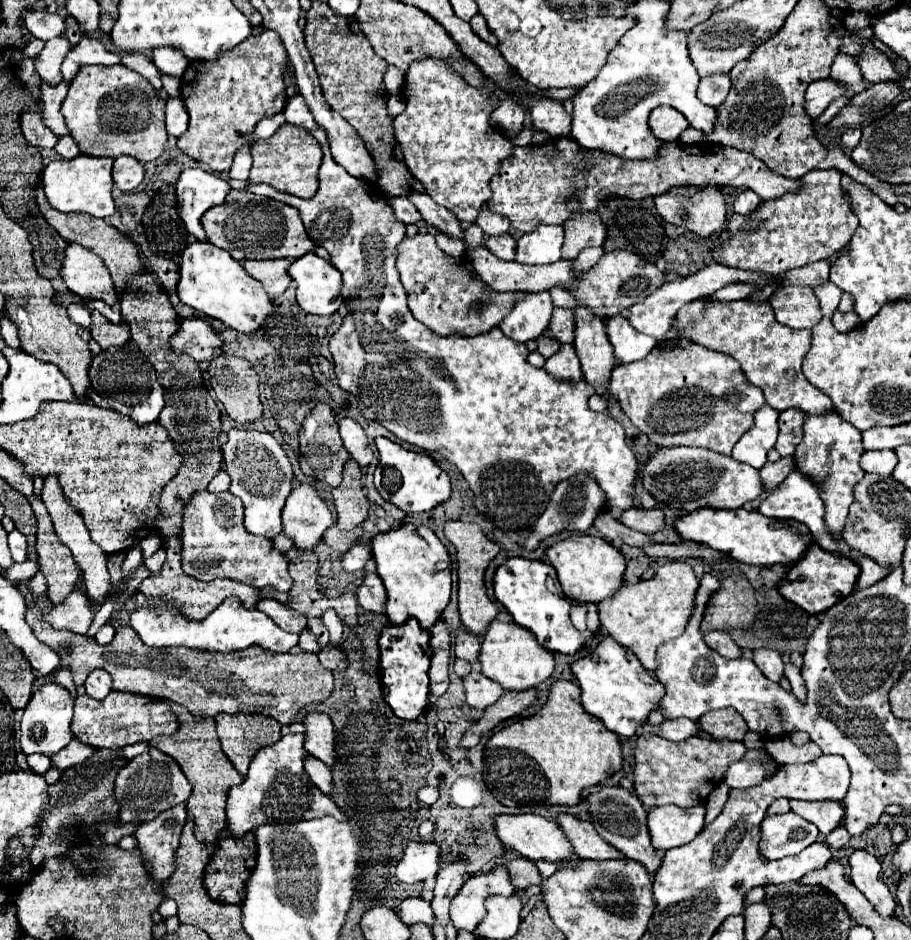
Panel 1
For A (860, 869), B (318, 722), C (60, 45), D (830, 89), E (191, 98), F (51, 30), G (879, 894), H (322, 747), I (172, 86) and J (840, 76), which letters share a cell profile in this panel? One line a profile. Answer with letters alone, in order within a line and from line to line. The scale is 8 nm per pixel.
A G
B H
C
D
E
F
I
J

